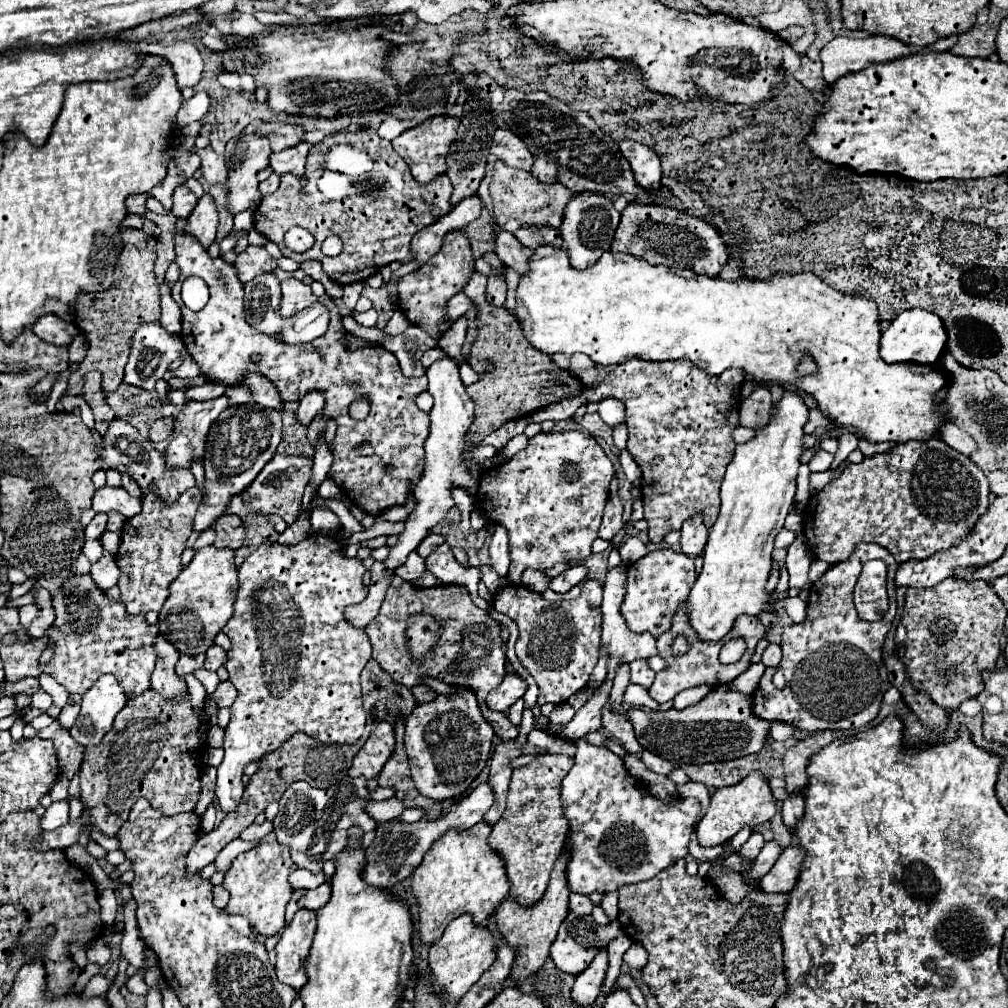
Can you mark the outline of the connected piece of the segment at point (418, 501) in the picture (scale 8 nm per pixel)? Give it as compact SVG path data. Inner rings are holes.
M445 357L427 369L427 377L429 377L429 393L433 395L435 405L429 413L431 415L431 435L425 441L425 471L423 471L421 481L415 487L415 493L413 493L415 507L405 521L405 529L399 533L397 543L393 547L389 547L389 555L383 561L383 565L389 573L395 573L397 567L405 565L407 555L419 547L419 543L427 537L429 529L439 525L447 517L447 511L455 505L455 501L451 497L453 487L461 487L465 491L477 489L479 479L475 475L471 475L469 469L465 467L465 463L463 463L465 455L469 455L473 459L473 463L477 463L477 465L481 465L483 461L497 455L497 450L493 446L473 445L473 443L465 441L465 435L475 417L475 405L473 405L473 399L467 395L465 385L459 377L459 367L449 357Z

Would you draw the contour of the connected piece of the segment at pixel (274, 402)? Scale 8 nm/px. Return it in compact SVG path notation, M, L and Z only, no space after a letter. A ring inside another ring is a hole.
M245 375L245 385L251 389L253 403L281 411L281 407L283 407L281 397L277 395L277 389L269 383L269 379L265 379L263 375Z

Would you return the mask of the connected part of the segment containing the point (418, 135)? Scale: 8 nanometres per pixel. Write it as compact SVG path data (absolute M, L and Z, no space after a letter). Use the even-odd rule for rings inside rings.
M433 117L405 133L401 133L397 139L393 139L393 149L407 161L411 175L415 181L419 183L431 183L435 177L447 173L447 163L445 157L449 153L449 147L455 139L459 127L459 119L457 117Z

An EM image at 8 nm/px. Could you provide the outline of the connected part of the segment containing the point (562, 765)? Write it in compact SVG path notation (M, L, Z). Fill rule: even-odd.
M541 755L529 765L515 767L507 791L507 809L489 835L491 847L503 855L507 865L507 875L511 879L509 895L523 907L529 907L543 897L553 863L565 847L569 821L565 819L559 793L569 767L573 767L573 757L569 755Z

